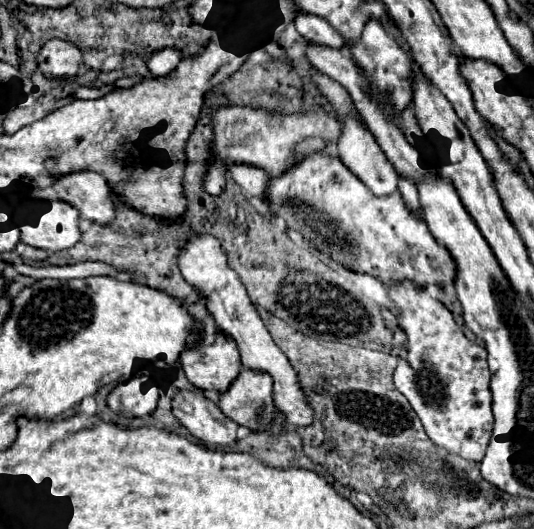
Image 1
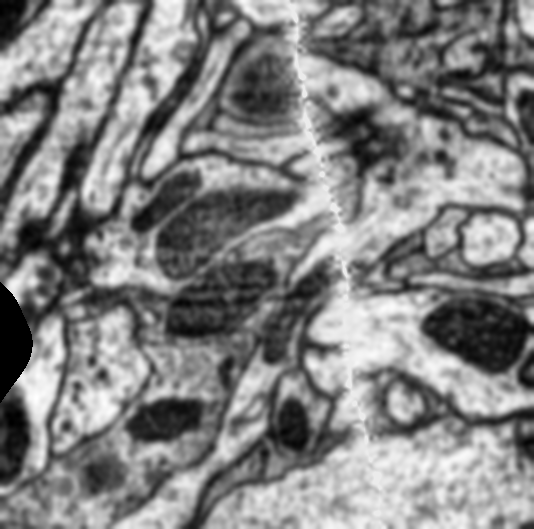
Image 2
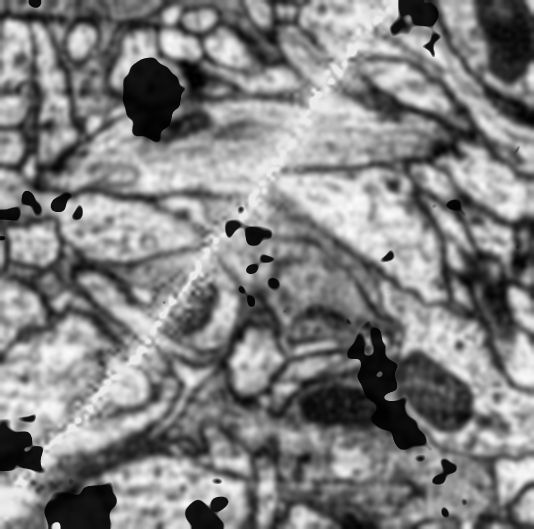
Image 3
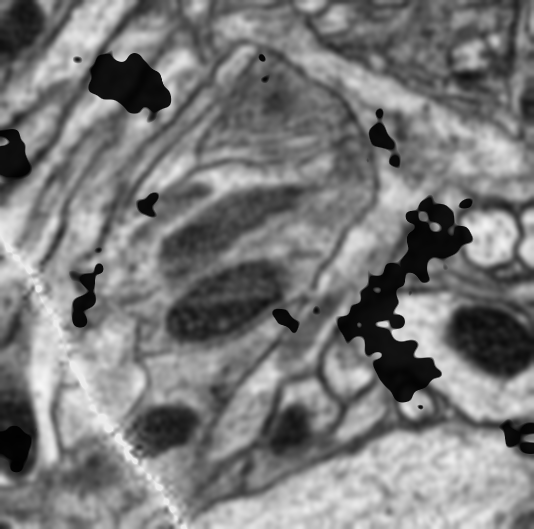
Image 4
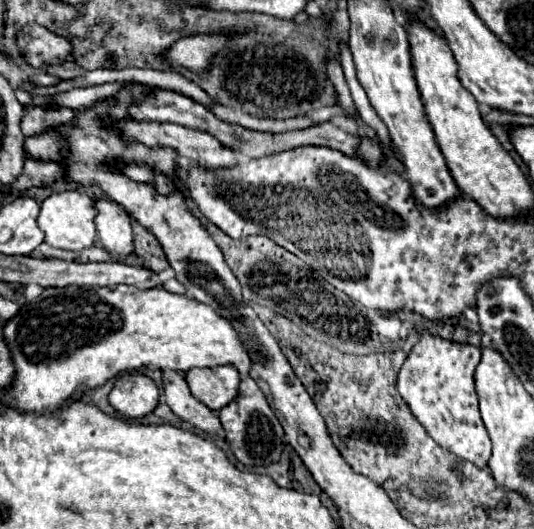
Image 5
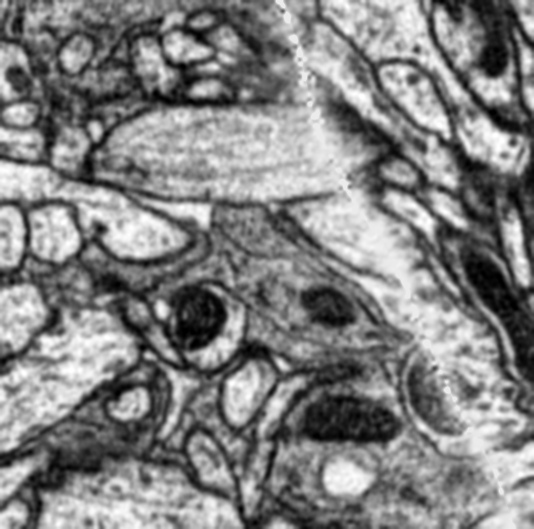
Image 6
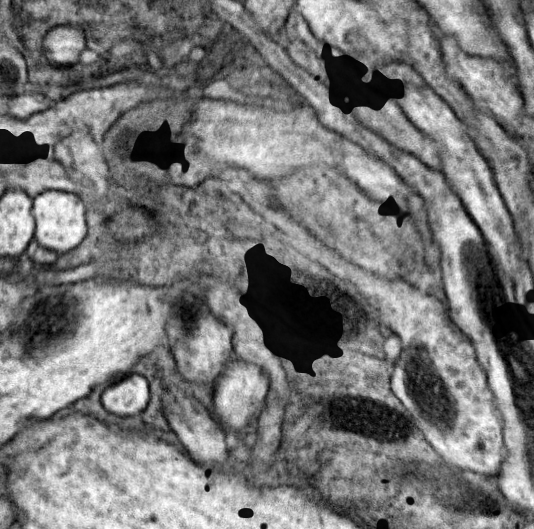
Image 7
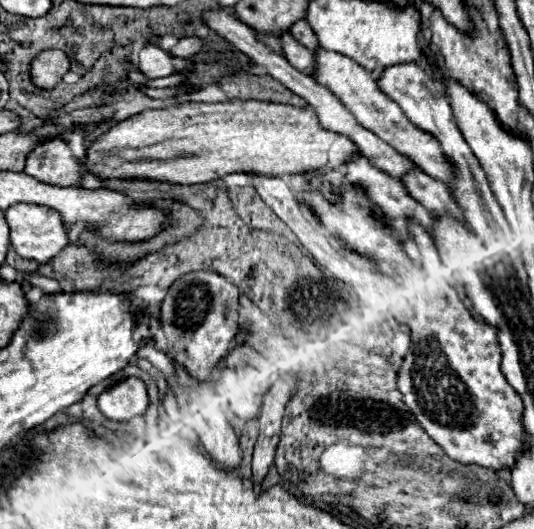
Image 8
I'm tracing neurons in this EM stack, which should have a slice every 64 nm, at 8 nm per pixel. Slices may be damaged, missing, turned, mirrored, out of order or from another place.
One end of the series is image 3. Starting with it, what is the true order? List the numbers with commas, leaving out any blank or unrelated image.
3, 6, 8, 7, 1, 4, 2, 5

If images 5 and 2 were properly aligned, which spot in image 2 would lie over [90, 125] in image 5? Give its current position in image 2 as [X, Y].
[448, 145]

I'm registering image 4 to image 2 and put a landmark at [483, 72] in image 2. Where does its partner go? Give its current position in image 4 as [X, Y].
[493, 75]

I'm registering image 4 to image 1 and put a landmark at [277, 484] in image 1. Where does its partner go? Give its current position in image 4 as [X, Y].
[266, 508]

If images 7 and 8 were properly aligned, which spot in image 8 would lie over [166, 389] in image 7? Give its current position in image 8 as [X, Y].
[166, 393]

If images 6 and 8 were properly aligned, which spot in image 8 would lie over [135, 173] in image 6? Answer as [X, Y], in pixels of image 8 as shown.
[127, 168]

